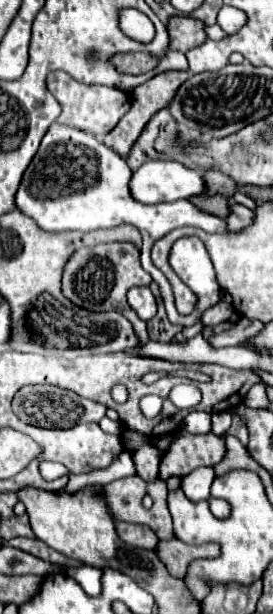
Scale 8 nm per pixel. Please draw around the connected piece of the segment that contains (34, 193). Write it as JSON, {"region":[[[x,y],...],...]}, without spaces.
{"region":[[[54,123],[44,135],[38,153],[34,155],[32,163],[28,165],[22,177],[20,189],[16,193],[16,207],[28,217],[32,217],[44,231],[96,231],[96,229],[118,227],[124,223],[134,225],[142,233],[142,243],[144,243],[140,250],[141,265],[160,285],[168,319],[180,327],[190,327],[194,323],[200,323],[202,313],[218,303],[220,289],[210,289],[208,303],[202,303],[202,307],[198,307],[192,315],[186,317],[180,315],[174,307],[174,295],[168,279],[160,269],[152,265],[150,249],[160,237],[164,237],[172,229],[186,225],[194,225],[198,229],[204,229],[206,233],[228,233],[226,221],[198,209],[190,201],[142,205],[130,197],[130,187],[128,187],[130,177],[132,171],[126,165],[126,161],[114,151],[106,149],[106,145],[100,143],[94,135]]]}

